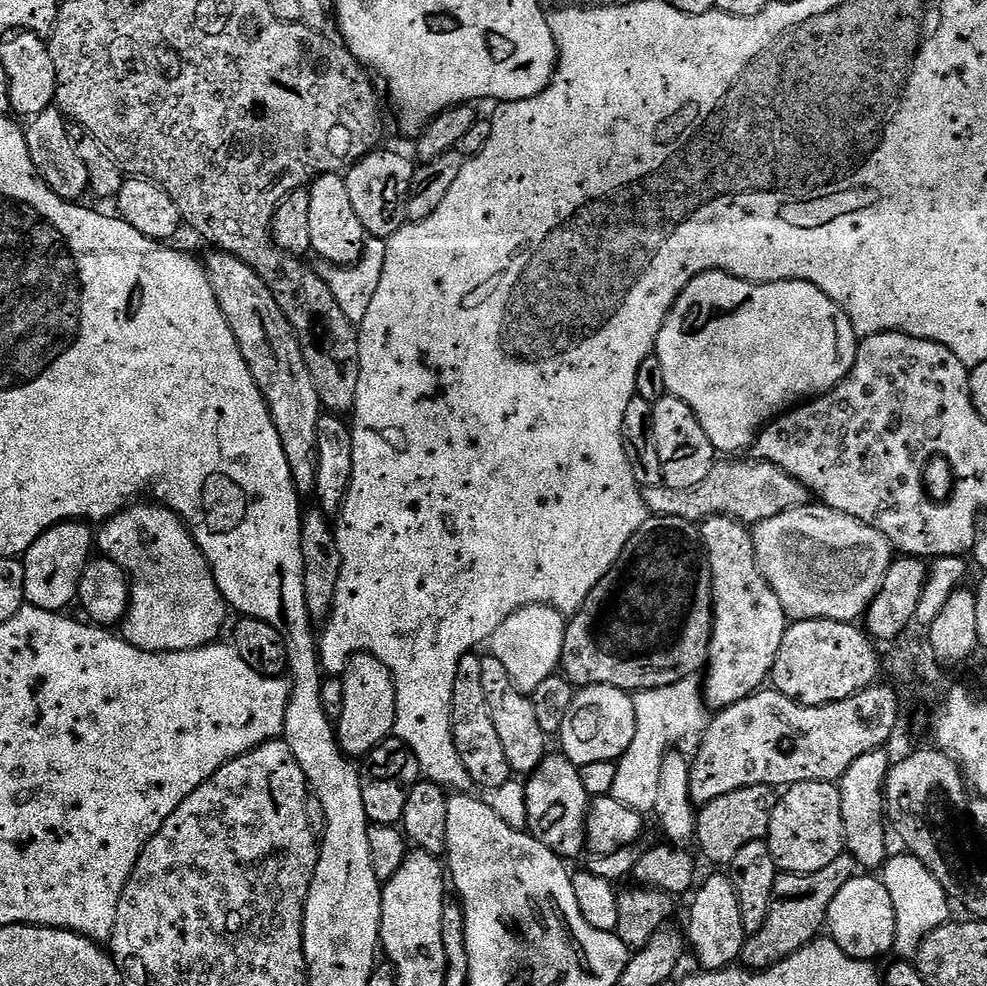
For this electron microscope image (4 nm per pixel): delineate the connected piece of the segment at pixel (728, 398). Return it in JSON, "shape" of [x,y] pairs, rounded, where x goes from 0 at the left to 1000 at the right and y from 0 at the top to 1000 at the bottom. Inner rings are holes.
{"shape":[[[719,275],[707,278],[693,291],[691,298],[687,298],[687,302],[681,313],[677,315],[675,327],[665,344],[663,365],[669,368],[667,380],[675,383],[678,399],[686,402],[691,408],[695,408],[695,412],[699,412],[699,416],[703,416],[707,428],[711,428],[711,436],[715,436],[715,440],[725,453],[726,459],[734,460],[734,458],[750,458],[753,454],[754,457],[761,455],[762,451],[766,449],[767,442],[770,441],[771,434],[779,426],[785,426],[787,422],[797,418],[800,414],[807,413],[812,408],[834,402],[841,395],[848,394],[865,371],[868,352],[869,342],[861,323],[840,300],[833,298],[833,294],[829,294],[829,290],[816,284],[793,284],[779,288],[765,288],[759,284],[742,280],[739,276]],[[746,329],[758,329],[758,345],[753,345],[754,337]]]}

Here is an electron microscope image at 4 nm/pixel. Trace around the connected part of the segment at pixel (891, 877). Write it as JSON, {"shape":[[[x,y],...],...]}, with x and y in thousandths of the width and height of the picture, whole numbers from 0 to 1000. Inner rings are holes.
{"shape":[[[915,866],[902,871],[892,885],[906,918],[907,925],[907,959],[905,965],[916,970],[927,969],[937,950],[946,942],[961,936],[963,911],[953,896],[946,890],[944,884],[938,882],[938,878],[931,874],[928,868]],[[963,918],[963,919],[961,919]]]}

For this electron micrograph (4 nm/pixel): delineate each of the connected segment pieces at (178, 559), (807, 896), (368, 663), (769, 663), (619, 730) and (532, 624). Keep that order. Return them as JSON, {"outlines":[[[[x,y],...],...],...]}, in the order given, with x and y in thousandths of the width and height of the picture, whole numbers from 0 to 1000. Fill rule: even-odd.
{"outlines":[[[[135,509],[119,523],[104,528],[100,532],[101,541],[97,544],[100,563],[104,567],[114,568],[132,589],[130,619],[124,630],[126,648],[145,661],[183,661],[210,657],[220,652],[224,648],[223,640],[231,629],[233,614],[221,598],[211,567],[199,553],[199,547],[190,539],[189,531],[174,516],[161,509],[142,510],[146,509]]],[[[856,866],[828,884],[787,887],[780,923],[776,923],[776,935],[755,952],[749,977],[758,984],[783,982],[789,974],[795,974],[822,957],[836,940],[845,907],[849,907],[849,903],[853,903],[868,884],[867,871]]],[[[363,661],[353,668],[353,676],[347,683],[349,707],[347,724],[339,731],[340,748],[344,760],[354,769],[372,768],[388,751],[398,745],[401,737],[401,693],[395,680],[374,661]]],[[[741,525],[734,526],[719,526],[712,528],[711,531],[711,543],[713,546],[713,558],[717,562],[717,569],[719,570],[719,578],[721,579],[721,650],[719,651],[719,659],[717,660],[717,672],[715,674],[715,683],[717,682],[717,687],[712,687],[711,690],[711,701],[713,703],[713,713],[718,719],[728,720],[732,718],[738,718],[742,714],[747,714],[752,712],[758,706],[761,706],[763,702],[769,702],[775,697],[776,691],[781,687],[782,676],[784,671],[788,667],[788,655],[792,655],[792,647],[796,643],[800,632],[800,626],[797,621],[795,621],[792,611],[788,606],[788,602],[784,602],[784,598],[778,592],[777,588],[770,583],[769,576],[765,575],[763,572],[764,564],[761,559],[758,560],[746,560],[746,556],[750,556],[759,547],[760,540],[753,530],[747,529]]],[[[602,694],[589,697],[565,747],[565,754],[571,758],[568,759],[570,766],[585,777],[598,773],[626,772],[642,751],[643,722],[640,709],[637,703],[622,696]]],[[[538,613],[527,617],[498,645],[496,650],[497,664],[503,665],[513,681],[517,684],[521,696],[527,702],[538,704],[545,700],[545,695],[558,686],[564,685],[569,667],[571,654],[571,638],[573,636],[572,622],[564,617],[556,617],[554,613]]]]}

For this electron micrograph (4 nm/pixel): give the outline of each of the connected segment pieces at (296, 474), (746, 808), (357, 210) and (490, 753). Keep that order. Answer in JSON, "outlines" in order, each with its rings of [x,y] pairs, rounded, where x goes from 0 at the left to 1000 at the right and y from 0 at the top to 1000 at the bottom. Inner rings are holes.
{"outlines":[[[[215,254],[211,261],[206,261],[205,267],[211,273],[213,290],[221,302],[221,310],[245,355],[245,363],[249,363],[249,367],[253,371],[253,379],[273,411],[276,427],[286,444],[286,452],[290,456],[290,462],[294,469],[294,479],[298,485],[300,498],[304,500],[305,504],[315,504],[320,494],[320,482],[322,481],[322,428],[326,421],[326,411],[320,388],[308,365],[306,346],[296,336],[296,329],[290,323],[290,318],[286,318],[286,314],[282,310],[278,298],[274,298],[270,286],[265,286],[262,278],[248,264],[241,263],[236,256]]],[[[769,795],[749,799],[740,805],[732,805],[732,809],[723,809],[723,813],[712,816],[705,824],[706,839],[717,839],[715,842],[717,853],[710,854],[710,866],[721,876],[741,877],[748,862],[752,862],[752,858],[760,858],[760,854],[774,852],[777,849],[787,810],[787,804],[779,796]]],[[[389,153],[374,154],[362,166],[356,167],[349,178],[351,193],[355,193],[355,206],[359,209],[359,217],[363,217],[374,240],[395,240],[414,226],[413,203],[417,200],[421,170],[411,159],[404,158],[401,154]]],[[[482,663],[470,665],[468,671],[464,671],[458,705],[458,752],[464,761],[464,769],[468,769],[470,787],[478,790],[486,799],[502,801],[512,798],[520,790],[521,784],[517,773],[513,773],[513,764],[492,712],[491,697],[488,696],[488,673],[487,666]]]]}

